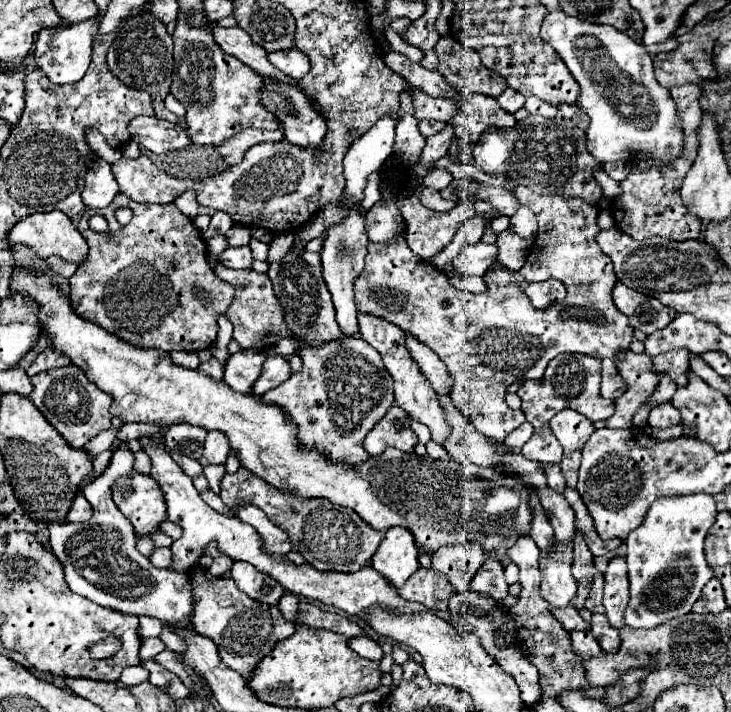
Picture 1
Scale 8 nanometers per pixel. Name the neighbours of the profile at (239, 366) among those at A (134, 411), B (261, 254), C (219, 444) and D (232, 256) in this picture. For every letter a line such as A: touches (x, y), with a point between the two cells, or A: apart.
A: touches (233, 389)
B: apart
C: apart
D: apart

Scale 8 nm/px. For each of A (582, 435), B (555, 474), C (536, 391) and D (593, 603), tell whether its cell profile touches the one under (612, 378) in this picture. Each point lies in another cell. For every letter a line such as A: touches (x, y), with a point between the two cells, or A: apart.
A: apart
B: apart
C: touches (600, 385)
D: apart

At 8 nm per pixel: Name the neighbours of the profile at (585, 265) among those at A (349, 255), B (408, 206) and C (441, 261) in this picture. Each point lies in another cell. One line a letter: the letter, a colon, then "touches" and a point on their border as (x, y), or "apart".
A: touches (357, 277)
B: touches (412, 250)
C: touches (435, 266)

